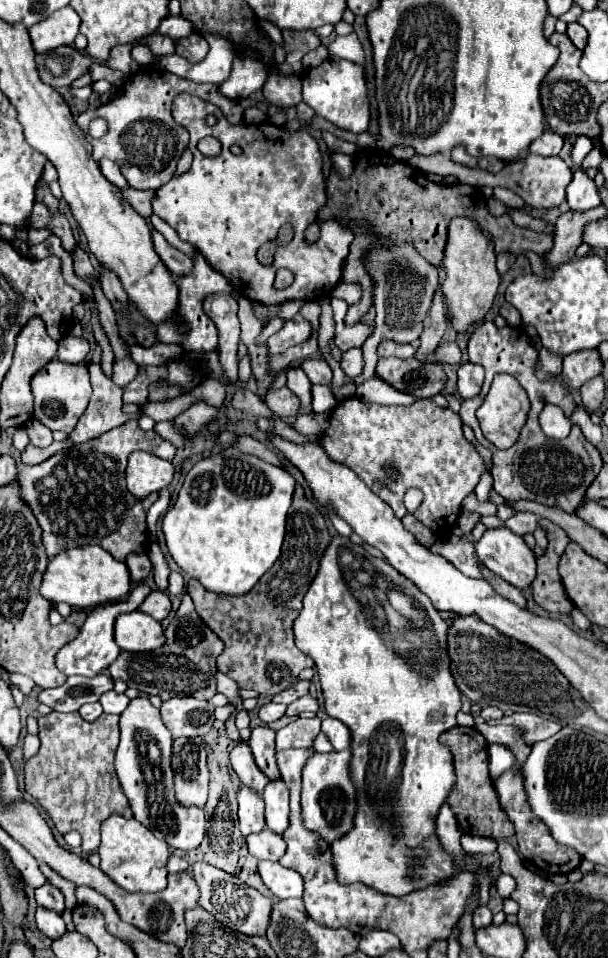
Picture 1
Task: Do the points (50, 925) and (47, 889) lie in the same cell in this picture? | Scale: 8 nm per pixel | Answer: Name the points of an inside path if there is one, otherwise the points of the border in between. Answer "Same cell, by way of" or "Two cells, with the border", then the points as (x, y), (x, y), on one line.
Two cells, with the border (38, 906), (43, 906), (44, 908), (55, 910), (56, 912), (58, 912), (58, 914), (61, 915)

